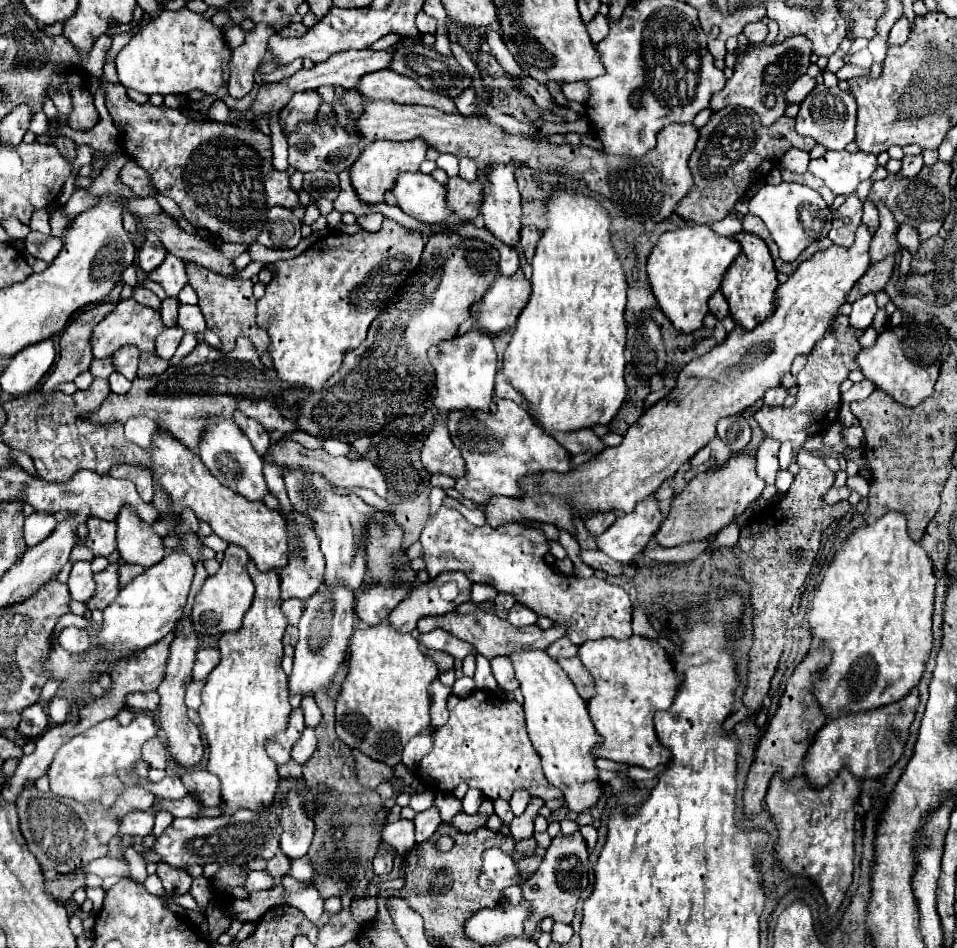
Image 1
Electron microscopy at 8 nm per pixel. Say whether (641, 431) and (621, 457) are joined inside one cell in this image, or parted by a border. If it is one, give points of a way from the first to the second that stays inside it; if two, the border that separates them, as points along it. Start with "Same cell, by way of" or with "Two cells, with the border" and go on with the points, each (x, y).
Same cell, by way of (630, 444)

